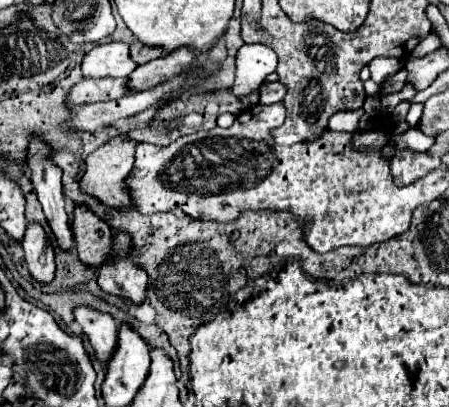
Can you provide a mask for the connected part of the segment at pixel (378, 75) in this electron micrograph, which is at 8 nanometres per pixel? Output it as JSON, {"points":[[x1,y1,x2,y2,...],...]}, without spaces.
{"points":[[375,58,373,64,369,64,371,80,383,82,389,76,397,74,401,68,403,68,403,60,399,60,399,58]]}

